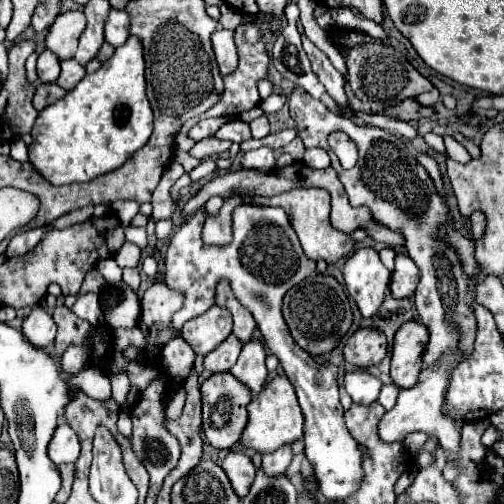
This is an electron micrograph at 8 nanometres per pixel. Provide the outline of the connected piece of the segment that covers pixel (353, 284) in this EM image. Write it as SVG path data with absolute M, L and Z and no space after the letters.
M365 247L357 249L343 267L345 287L349 295L355 299L363 317L371 317L377 313L385 299L385 287L389 289L391 273L381 263L375 249Z

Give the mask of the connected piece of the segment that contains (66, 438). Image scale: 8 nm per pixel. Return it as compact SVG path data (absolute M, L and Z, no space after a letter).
M63 419L59 427L55 429L55 435L49 443L49 457L55 465L61 463L75 463L79 457L81 445L77 439L77 433L69 427L69 423Z

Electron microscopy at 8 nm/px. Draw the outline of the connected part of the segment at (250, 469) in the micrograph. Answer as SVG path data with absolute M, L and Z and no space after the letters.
M229 453L223 463L221 463L223 471L227 473L233 491L237 493L237 497L245 497L249 493L249 487L253 483L253 475L257 473L251 459L245 453Z

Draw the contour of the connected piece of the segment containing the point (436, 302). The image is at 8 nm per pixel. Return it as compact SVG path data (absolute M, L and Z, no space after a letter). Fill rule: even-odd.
M299 87L293 89L289 107L297 123L297 135L303 139L305 147L323 147L329 154L331 167L337 171L339 181L345 185L351 205L367 205L379 223L391 229L399 229L405 235L409 257L413 257L421 271L421 281L415 291L415 307L421 323L429 329L423 367L435 367L445 353L461 355L467 359L473 353L477 323L471 307L467 305L467 279L463 275L461 263L457 261L457 255L451 247L439 239L433 239L439 233L449 207L437 193L427 171L417 163L409 147L399 137L377 127L355 125L349 117L339 111L329 111L323 101L313 99ZM331 131L345 131L359 145L359 163L353 167L353 171L345 171L330 149L327 137Z

